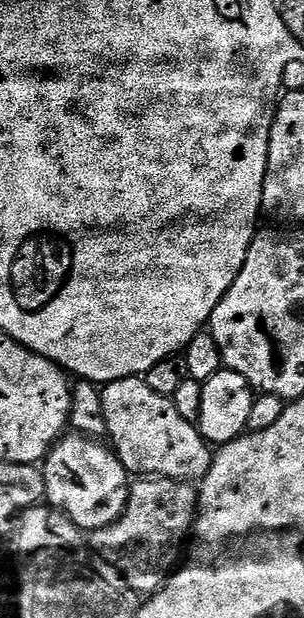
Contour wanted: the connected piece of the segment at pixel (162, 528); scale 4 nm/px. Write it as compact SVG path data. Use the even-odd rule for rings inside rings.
M143 477L136 481L139 482L131 485L123 514L109 527L94 530L89 545L95 548L99 556L96 558L123 575L128 589L150 595L165 584L169 570L176 564L175 541L183 541L186 537L188 540L192 532L199 507L199 491L192 482L174 481L168 477Z

